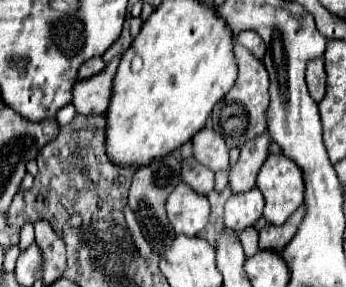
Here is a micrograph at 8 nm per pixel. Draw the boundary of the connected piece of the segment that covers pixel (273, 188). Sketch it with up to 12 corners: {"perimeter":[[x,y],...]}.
{"perimeter":[[271,154],[257,176],[263,218],[283,224],[303,204],[301,170]]}

